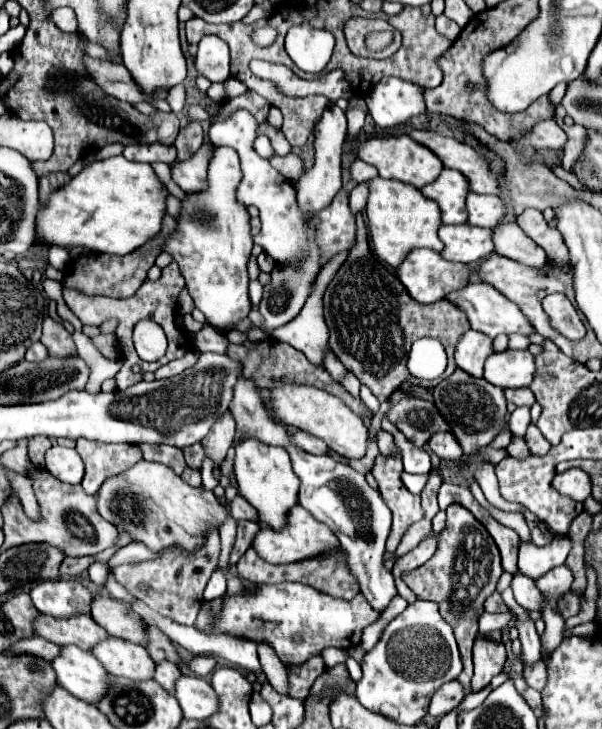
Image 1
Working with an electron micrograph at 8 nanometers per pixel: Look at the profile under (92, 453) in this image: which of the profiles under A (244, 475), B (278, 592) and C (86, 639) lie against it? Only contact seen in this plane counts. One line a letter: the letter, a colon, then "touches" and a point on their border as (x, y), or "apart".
A: apart
B: apart
C: apart

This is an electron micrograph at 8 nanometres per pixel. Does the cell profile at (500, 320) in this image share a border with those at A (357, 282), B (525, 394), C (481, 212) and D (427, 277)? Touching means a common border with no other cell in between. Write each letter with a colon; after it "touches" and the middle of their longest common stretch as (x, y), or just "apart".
A: touches (461, 311)
B: apart
C: apart
D: touches (455, 290)

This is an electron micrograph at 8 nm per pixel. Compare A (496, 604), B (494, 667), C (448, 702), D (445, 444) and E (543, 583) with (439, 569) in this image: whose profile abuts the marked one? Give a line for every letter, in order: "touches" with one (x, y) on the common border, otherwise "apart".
A: touches (487, 598)
B: touches (472, 664)
C: touches (462, 686)
D: apart
E: apart

